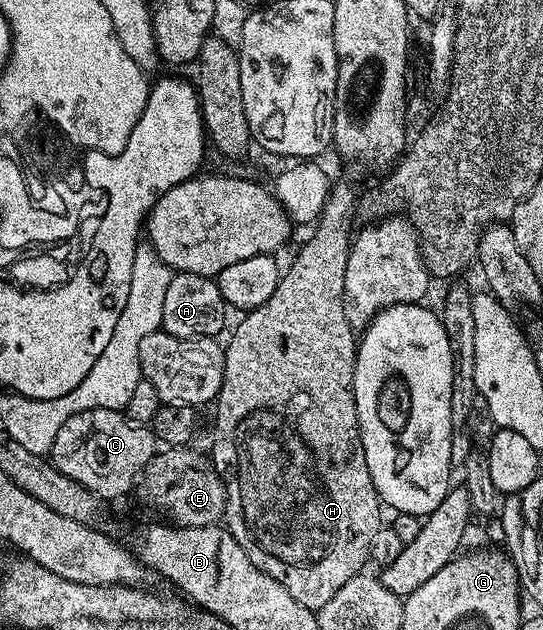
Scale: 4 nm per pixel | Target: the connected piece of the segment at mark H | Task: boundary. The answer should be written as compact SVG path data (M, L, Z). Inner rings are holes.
M340 183L337 187L335 184L329 190L322 213L311 228L312 236L301 245L300 252L292 259L292 264L286 267L281 274L274 293L270 293L267 301L241 318L244 320L237 325L232 340L226 343L224 376L220 391L214 400L216 428L212 431L210 458L228 494L228 504L224 510L226 529L232 534L234 541L238 541L242 549L246 549L246 557L250 557L250 561L254 561L254 565L258 565L262 573L274 577L274 581L278 581L278 585L282 585L282 589L286 589L286 593L290 593L290 597L294 597L298 605L306 605L306 609L314 612L319 611L322 605L326 605L326 601L330 601L330 597L334 597L334 593L338 593L338 589L342 589L346 581L350 581L355 575L365 570L364 563L369 562L374 533L377 533L382 526L380 495L374 489L374 481L366 465L366 453L360 436L358 409L354 401L354 365L356 364L358 335L352 330L350 321L346 321L346 309L344 308L344 270L348 260L350 238L354 233L352 211L354 215L357 203L358 191L356 195L355 189L348 183Z

